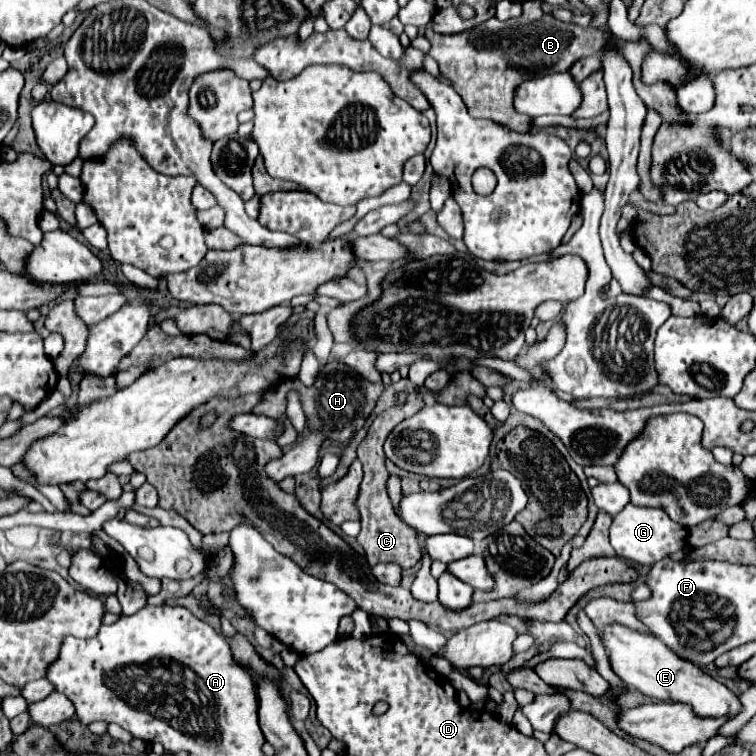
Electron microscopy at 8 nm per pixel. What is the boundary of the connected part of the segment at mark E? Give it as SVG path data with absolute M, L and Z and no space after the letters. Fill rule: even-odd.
M613 624L603 630L601 638L609 652L613 672L627 686L637 688L651 698L689 704L699 718L723 718L723 716L735 718L743 710L743 704L739 702L739 696L733 690L729 690L723 682L715 680L701 666L677 658L677 654L669 646L661 644L661 640L657 638L653 640L653 634L633 632L631 628Z

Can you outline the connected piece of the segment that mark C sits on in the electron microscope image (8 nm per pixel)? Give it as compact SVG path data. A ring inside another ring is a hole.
M415 388L411 394L409 394L409 400L403 404L403 406L397 406L397 408L387 408L385 412L381 412L373 424L369 426L369 432L367 432L367 438L359 444L357 448L357 458L359 462L363 464L363 482L361 482L361 488L359 488L359 500L357 500L357 508L361 512L361 532L357 536L357 542L363 546L365 550L365 556L369 560L371 566L379 564L379 562L395 562L399 564L401 568L411 568L419 562L421 558L421 552L419 552L419 546L417 546L417 538L415 538L415 532L405 526L393 512L393 506L391 506L391 500L387 496L387 488L385 488L385 482L389 478L389 472L385 468L385 452L383 452L383 444L387 440L387 436L391 434L391 430L405 418L413 416L415 412L419 412L423 406L423 388Z

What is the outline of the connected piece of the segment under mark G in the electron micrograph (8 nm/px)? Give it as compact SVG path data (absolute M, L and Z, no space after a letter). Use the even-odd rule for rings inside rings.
M627 504L611 524L611 546L615 548L617 556L641 564L651 566L657 560L665 558L671 552L681 550L687 544L687 528L673 522L661 508L647 508L647 506L635 506Z

